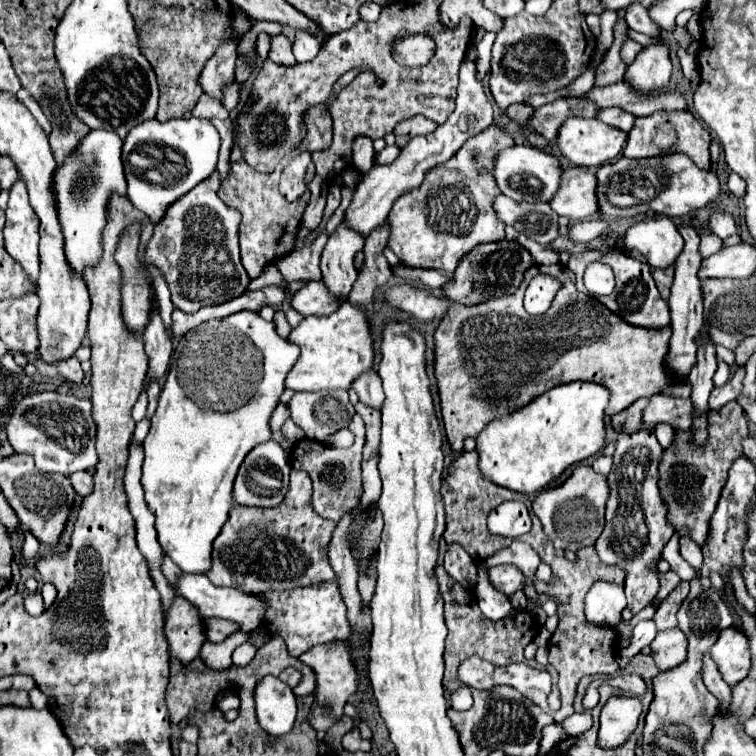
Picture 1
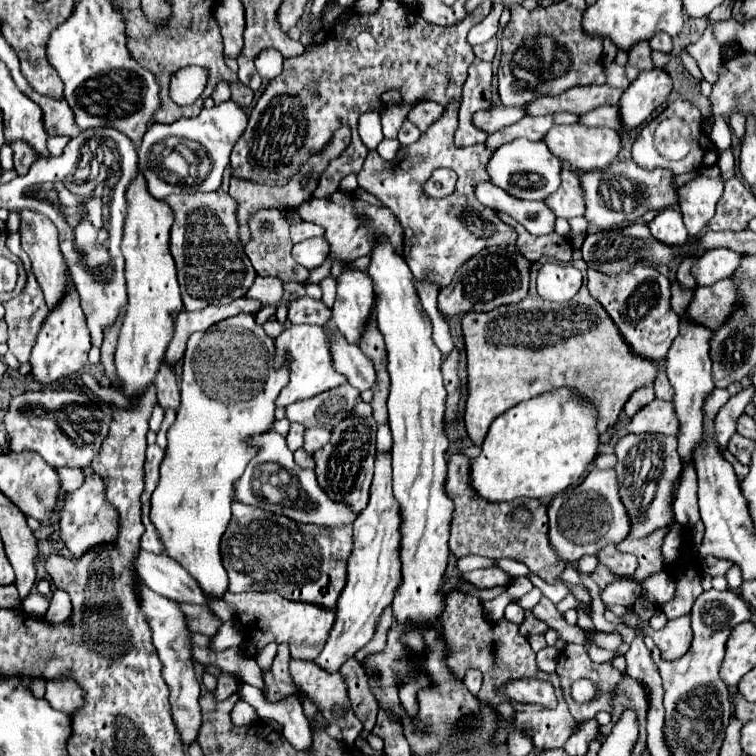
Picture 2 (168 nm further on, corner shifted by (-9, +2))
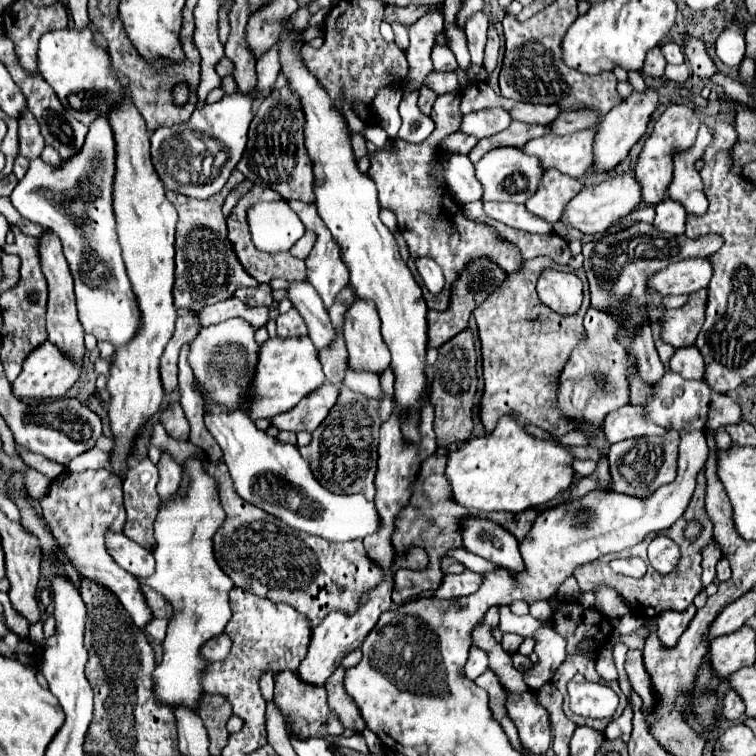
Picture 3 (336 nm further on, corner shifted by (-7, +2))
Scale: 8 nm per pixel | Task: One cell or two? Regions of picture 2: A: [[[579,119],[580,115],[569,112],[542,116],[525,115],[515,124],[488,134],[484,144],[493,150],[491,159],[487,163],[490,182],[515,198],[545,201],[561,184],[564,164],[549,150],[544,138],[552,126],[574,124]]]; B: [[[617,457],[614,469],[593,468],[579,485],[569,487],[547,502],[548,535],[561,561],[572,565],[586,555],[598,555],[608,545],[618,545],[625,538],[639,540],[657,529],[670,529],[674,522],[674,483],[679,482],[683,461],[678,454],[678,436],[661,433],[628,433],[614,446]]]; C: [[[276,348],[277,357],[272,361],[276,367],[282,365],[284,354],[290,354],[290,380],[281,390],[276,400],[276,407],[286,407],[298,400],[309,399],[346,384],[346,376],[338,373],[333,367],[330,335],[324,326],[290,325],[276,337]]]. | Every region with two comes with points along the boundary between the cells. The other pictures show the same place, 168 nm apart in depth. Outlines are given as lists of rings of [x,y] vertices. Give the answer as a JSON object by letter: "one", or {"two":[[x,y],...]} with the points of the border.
{"A":{"two":[[543,141],[518,137],[504,143],[493,151]]},"B":{"two":[[614,469],[617,491],[628,515],[628,536]]},"C":"one"}

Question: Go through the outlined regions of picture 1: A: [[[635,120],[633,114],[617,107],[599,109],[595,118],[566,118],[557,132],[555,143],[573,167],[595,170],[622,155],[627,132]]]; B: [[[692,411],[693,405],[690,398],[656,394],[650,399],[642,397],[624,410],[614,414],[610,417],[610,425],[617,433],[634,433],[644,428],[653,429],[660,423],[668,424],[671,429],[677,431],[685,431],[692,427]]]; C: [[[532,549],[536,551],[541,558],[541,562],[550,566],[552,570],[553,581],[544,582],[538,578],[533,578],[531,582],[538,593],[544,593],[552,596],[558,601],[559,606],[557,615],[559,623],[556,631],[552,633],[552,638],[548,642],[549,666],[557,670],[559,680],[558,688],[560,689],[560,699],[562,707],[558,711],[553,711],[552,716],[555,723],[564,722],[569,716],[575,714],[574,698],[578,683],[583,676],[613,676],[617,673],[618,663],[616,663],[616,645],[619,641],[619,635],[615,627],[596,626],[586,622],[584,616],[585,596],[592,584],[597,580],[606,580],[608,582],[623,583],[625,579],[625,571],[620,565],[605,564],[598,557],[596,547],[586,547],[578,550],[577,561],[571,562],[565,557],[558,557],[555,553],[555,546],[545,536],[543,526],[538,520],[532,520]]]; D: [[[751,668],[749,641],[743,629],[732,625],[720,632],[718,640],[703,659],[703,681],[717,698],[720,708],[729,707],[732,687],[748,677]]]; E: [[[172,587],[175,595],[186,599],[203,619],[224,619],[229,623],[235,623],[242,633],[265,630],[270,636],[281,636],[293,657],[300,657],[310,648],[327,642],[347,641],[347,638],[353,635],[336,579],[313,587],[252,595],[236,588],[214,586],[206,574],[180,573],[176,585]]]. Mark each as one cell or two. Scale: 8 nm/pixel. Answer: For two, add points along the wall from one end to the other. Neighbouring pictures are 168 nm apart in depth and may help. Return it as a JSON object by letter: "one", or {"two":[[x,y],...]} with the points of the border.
{"A":{"two":[[595,117],[611,125],[626,132]]},"B":{"two":[[649,399],[641,411],[640,417],[640,422],[645,427]]},"C":"one","D":{"two":[[709,653],[719,674],[731,687]]},"E":{"two":[[254,595],[265,605],[260,619],[262,629]]}}

